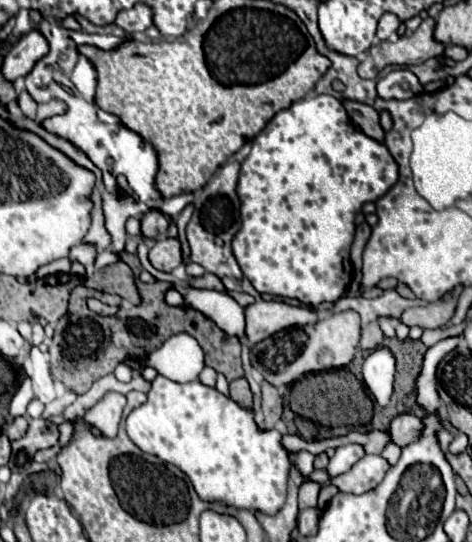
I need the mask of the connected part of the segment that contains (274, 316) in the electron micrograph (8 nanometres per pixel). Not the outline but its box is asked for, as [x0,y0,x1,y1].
[245,301,317,343]

